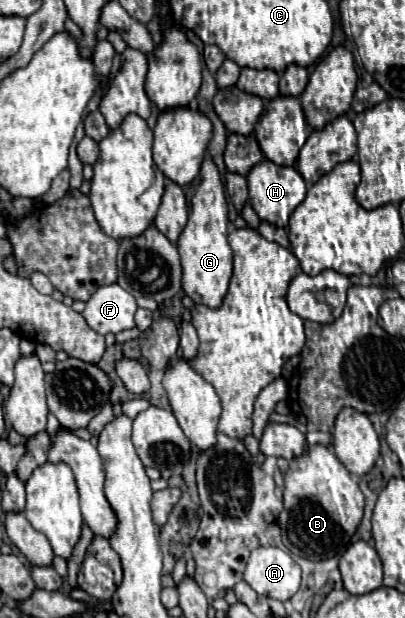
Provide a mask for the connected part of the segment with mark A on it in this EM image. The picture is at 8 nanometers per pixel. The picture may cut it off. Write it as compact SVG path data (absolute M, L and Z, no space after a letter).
M274 545L258 547L250 553L244 581L258 595L288 601L300 587L300 567L286 551Z

